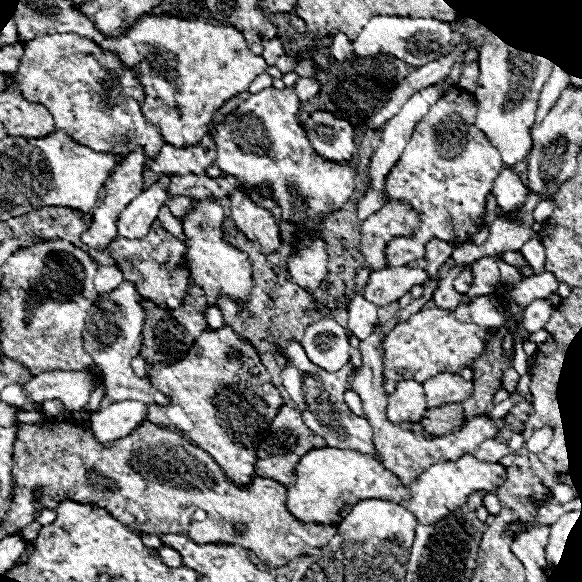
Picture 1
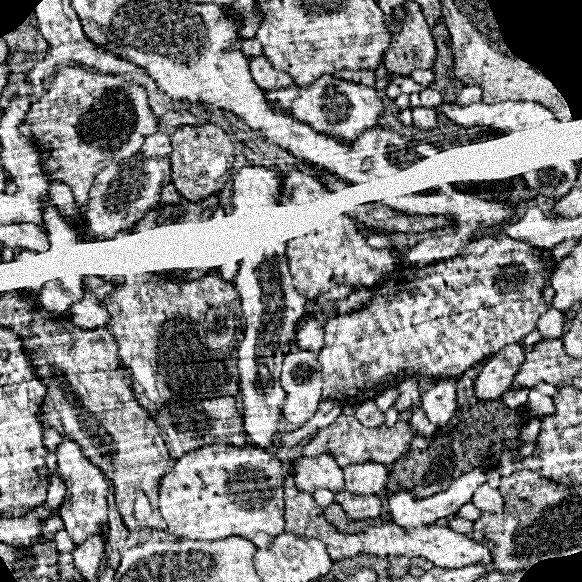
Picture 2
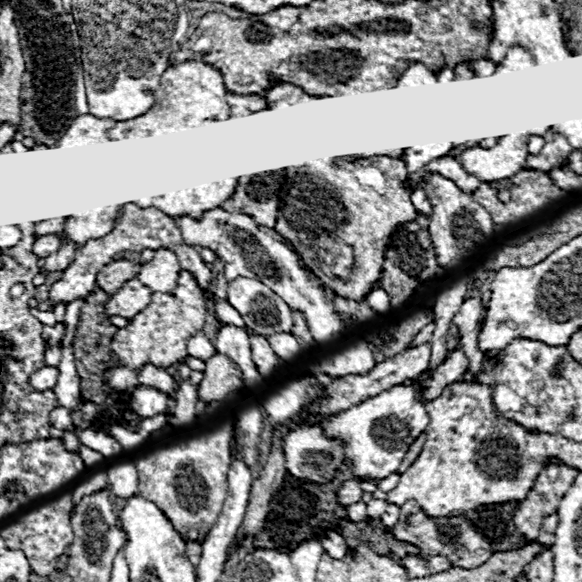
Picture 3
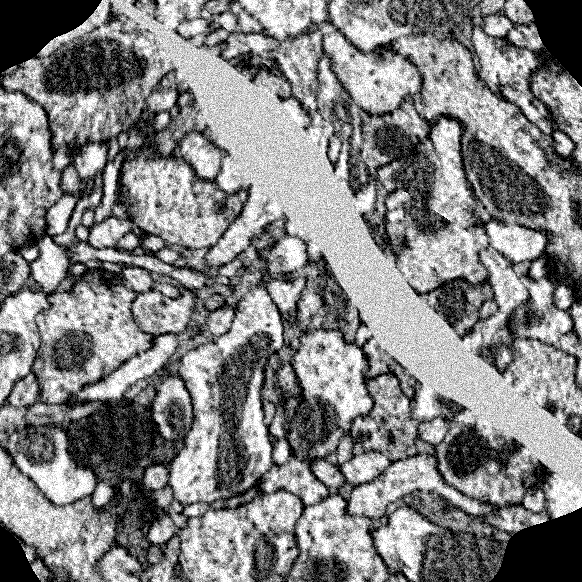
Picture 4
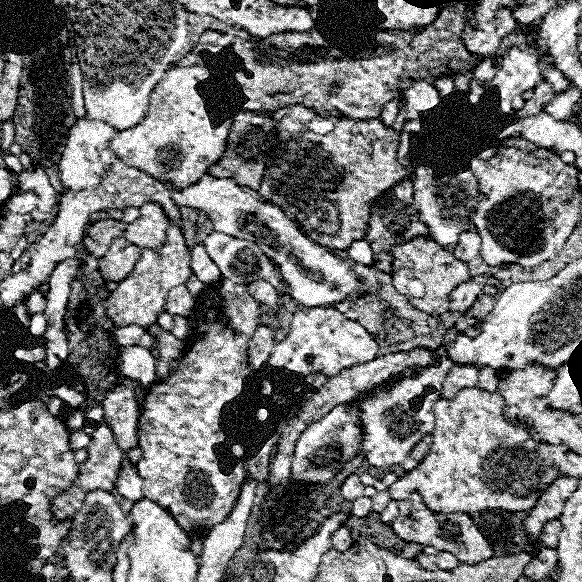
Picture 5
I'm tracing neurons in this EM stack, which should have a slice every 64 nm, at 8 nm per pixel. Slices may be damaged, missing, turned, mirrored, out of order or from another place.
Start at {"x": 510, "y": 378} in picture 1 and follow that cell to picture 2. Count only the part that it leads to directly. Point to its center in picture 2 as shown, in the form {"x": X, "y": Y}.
{"x": 463, "y": 524}

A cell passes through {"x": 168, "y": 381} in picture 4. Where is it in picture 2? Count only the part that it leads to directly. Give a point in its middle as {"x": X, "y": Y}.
{"x": 192, "y": 50}

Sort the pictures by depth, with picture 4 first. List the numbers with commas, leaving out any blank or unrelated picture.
4, 1, 3, 5, 2

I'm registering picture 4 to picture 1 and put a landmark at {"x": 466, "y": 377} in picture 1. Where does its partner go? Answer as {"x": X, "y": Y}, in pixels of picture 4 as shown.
{"x": 179, "y": 158}

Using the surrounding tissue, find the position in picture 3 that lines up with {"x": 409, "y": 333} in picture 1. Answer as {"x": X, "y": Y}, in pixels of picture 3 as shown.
{"x": 183, "y": 336}

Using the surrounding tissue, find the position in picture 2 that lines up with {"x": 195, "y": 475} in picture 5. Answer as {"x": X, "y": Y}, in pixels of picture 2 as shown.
{"x": 502, "y": 286}

